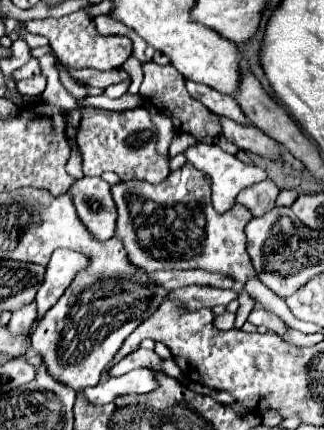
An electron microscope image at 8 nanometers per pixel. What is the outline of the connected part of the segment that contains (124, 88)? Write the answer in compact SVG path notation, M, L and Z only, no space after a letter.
M127 78L118 84L110 85L105 89L104 95L112 99L119 98L128 91L130 83L130 78Z

